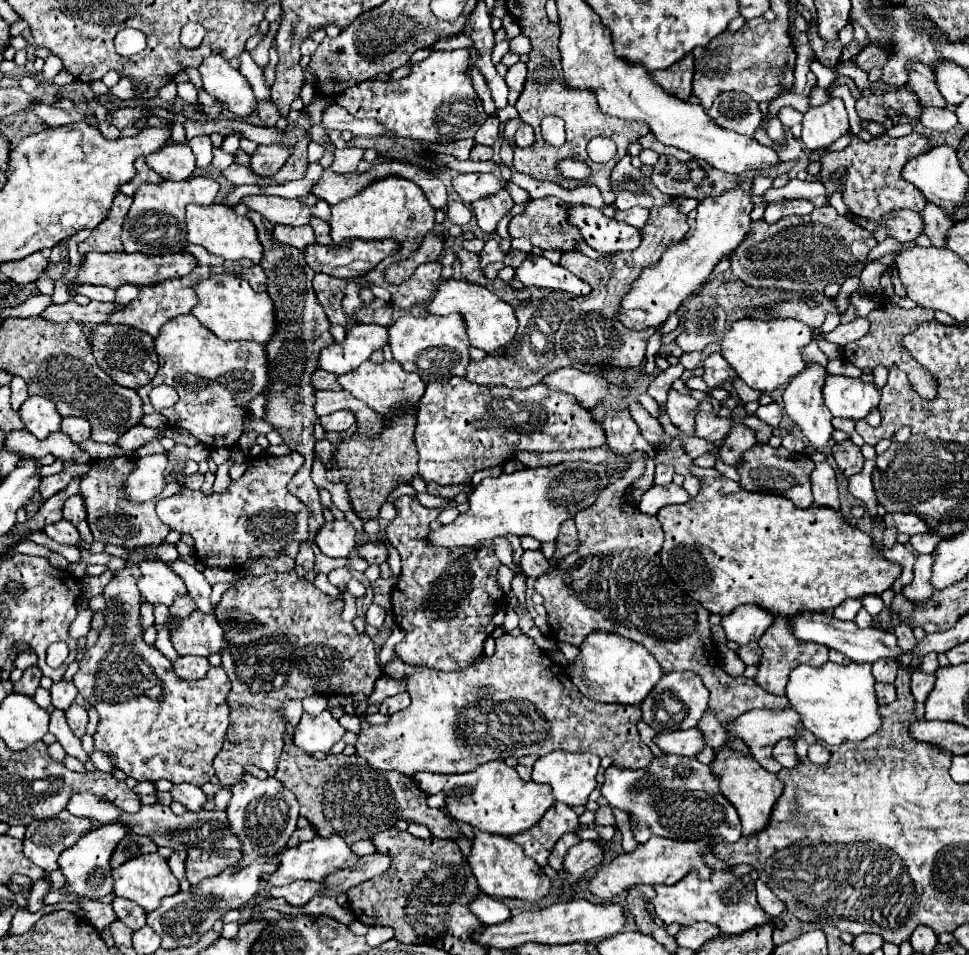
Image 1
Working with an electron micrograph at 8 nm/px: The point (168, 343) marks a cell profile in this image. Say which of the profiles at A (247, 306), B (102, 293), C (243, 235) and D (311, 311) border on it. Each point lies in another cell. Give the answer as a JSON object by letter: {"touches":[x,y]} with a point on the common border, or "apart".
{"A":{"touches":[219,337]},"B":"apart","C":"apart","D":{"touches":[268,368]}}

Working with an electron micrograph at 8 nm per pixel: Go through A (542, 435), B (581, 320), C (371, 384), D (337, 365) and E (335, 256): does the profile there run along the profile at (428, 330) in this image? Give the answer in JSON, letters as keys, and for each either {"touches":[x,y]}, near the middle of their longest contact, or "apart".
{"A":{"touches":[445,382]},"B":{"touches":[467,368]},"C":{"touches":[411,371]},"D":{"touches":[388,335]},"E":"apart"}

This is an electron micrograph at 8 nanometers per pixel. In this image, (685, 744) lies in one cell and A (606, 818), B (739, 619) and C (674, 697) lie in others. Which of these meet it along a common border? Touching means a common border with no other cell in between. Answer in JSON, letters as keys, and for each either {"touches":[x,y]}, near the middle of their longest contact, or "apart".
{"A":"apart","B":"apart","C":{"touches":[677,729]}}

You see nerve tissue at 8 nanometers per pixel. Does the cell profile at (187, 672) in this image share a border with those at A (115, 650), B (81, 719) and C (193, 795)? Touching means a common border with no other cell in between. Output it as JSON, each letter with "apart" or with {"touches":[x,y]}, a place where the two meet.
{"A":{"touches":[187,679]},"B":"apart","C":"apart"}

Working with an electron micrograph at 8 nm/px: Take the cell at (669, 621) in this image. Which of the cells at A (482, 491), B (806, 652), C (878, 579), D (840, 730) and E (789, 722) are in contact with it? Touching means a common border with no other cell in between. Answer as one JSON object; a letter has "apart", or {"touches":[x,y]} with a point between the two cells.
{"A":{"touches":[596,499]},"B":{"touches":[766,689]},"C":{"touches":[660,551]},"D":{"touches":[788,700]},"E":{"touches":[757,708]}}

